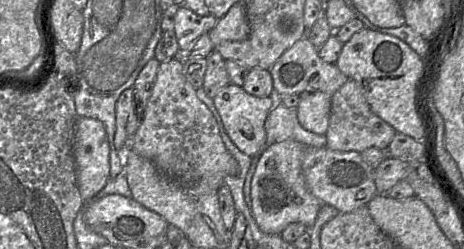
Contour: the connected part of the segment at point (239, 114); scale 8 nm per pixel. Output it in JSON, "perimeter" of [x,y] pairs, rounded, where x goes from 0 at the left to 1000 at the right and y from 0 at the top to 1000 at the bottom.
{"perimeter":[[[494,337],[457,398],[474,462],[483,518],[498,566],[524,614],[547,631],[573,566],[571,490],[582,446],[597,418],[597,390],[554,390],[532,373],[519,345]]]}

